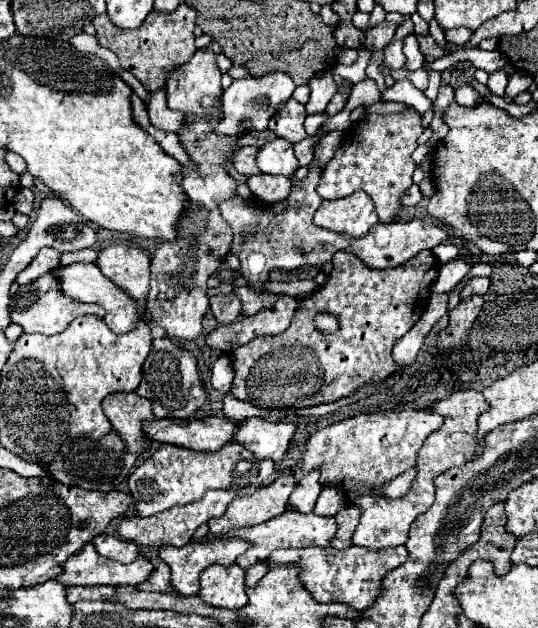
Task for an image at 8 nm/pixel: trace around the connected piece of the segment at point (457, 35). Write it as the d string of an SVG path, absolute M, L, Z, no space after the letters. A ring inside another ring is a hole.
M454 28L454 30L446 32L446 40L454 42L458 46L462 46L470 36L472 36L472 30L468 30L468 28Z

